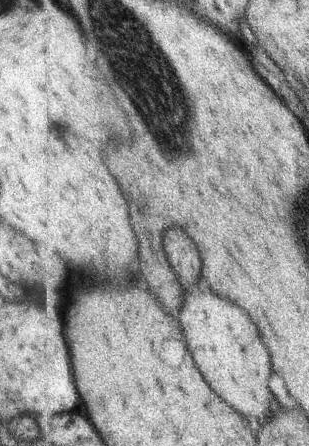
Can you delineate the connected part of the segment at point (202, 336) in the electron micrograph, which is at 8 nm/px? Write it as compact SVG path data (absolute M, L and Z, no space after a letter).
M213 290L201 294L187 292L181 318L187 338L191 338L191 350L195 350L199 366L203 366L203 374L207 374L207 380L227 398L227 404L237 408L245 418L257 416L261 424L281 411L281 404L269 384L273 376L271 352L263 342L259 326L245 308Z

